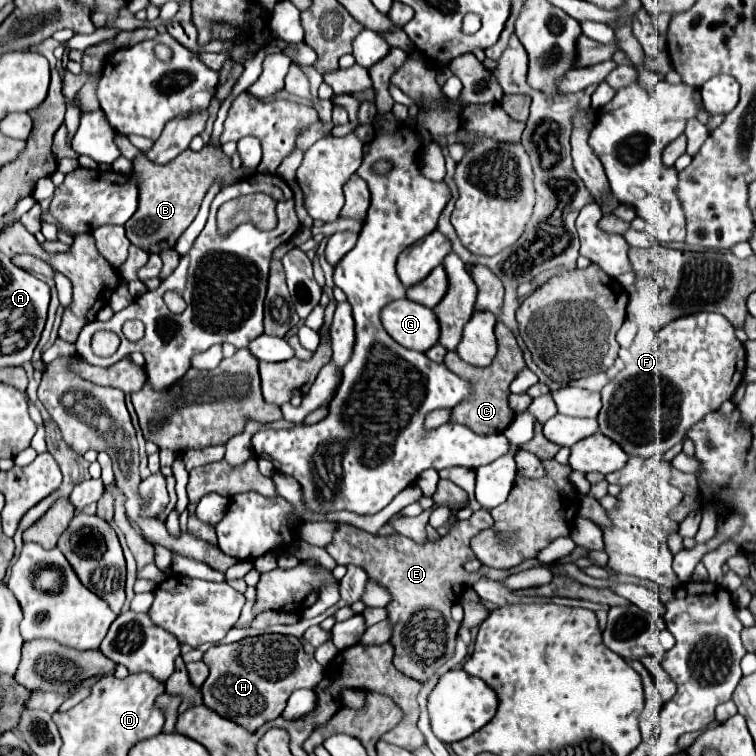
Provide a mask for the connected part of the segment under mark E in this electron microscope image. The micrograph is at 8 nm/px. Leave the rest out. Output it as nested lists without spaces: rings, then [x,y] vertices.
[[[476,512],[468,520],[458,520],[452,526],[452,530],[438,542],[426,542],[426,544],[416,544],[414,540],[408,540],[400,534],[374,536],[360,528],[342,524],[334,532],[334,540],[326,546],[326,552],[332,554],[338,564],[344,566],[356,564],[364,568],[372,582],[384,586],[390,592],[392,600],[386,606],[386,610],[388,610],[388,620],[394,626],[394,636],[390,640],[396,648],[394,666],[406,676],[424,682],[436,672],[440,664],[452,658],[454,640],[460,624],[452,620],[450,608],[452,602],[458,602],[464,588],[472,586],[472,582],[476,582],[480,576],[488,576],[490,580],[504,580],[522,570],[546,565],[534,558],[510,570],[482,568],[478,574],[466,572],[464,564],[474,558],[474,552],[470,550],[472,536],[490,528],[492,524],[494,522],[488,512]]]

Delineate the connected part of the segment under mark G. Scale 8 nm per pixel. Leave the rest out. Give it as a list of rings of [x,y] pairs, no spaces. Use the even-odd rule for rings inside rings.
[[[394,300],[380,312],[384,330],[400,344],[410,350],[426,352],[438,342],[440,328],[436,314],[412,300]]]

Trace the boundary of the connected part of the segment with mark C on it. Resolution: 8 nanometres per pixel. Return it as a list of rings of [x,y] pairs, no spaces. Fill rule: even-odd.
[[[502,322],[496,324],[496,342],[498,342],[498,352],[496,352],[496,360],[492,360],[490,366],[486,368],[474,368],[464,364],[456,352],[448,352],[444,362],[446,366],[458,374],[464,376],[470,384],[472,384],[472,396],[468,400],[464,400],[464,404],[458,404],[452,412],[452,422],[460,422],[464,426],[470,426],[474,432],[478,434],[500,434],[504,432],[504,428],[512,422],[514,412],[508,406],[508,398],[510,395],[510,382],[514,380],[514,376],[518,374],[520,368],[524,368],[524,358],[522,358],[522,350],[518,348],[512,332],[508,328],[504,328]]]

